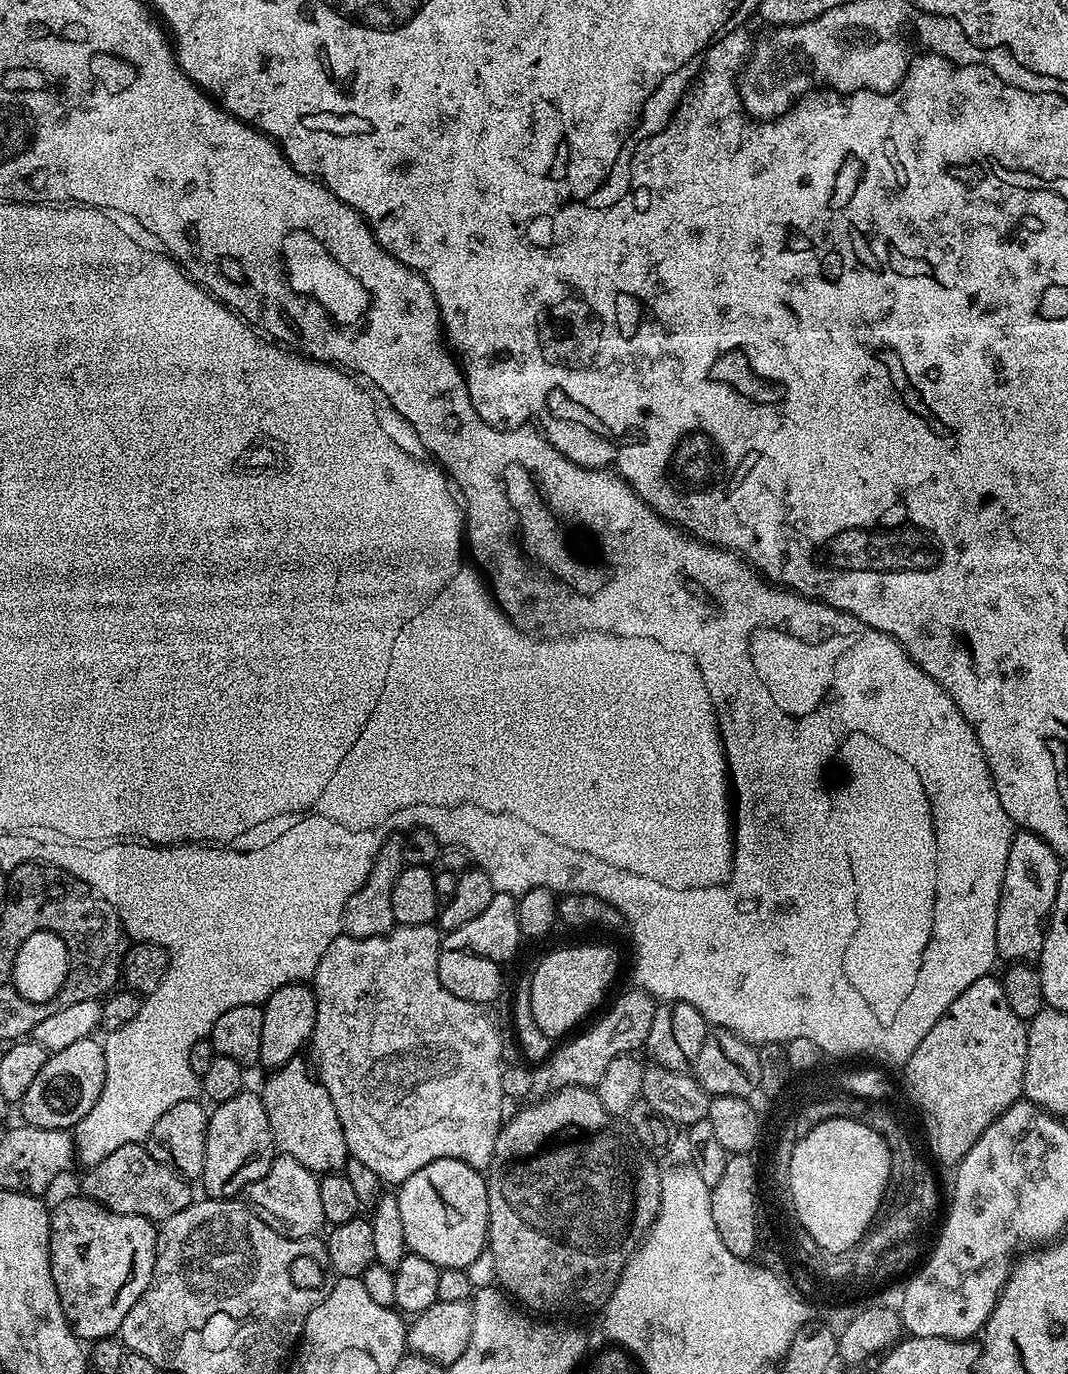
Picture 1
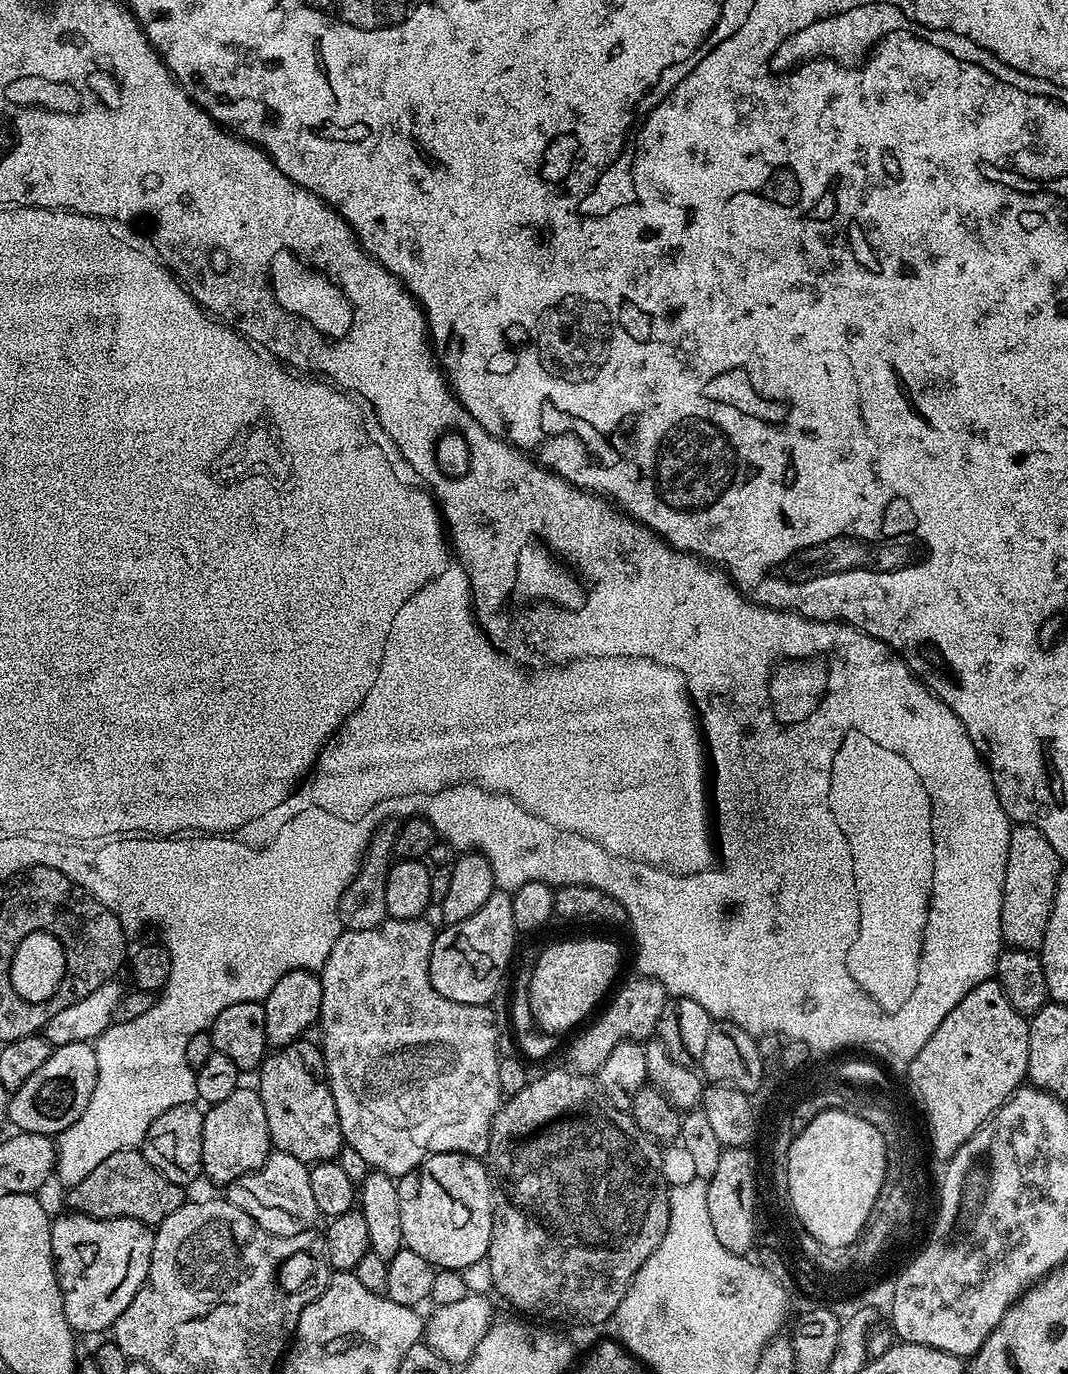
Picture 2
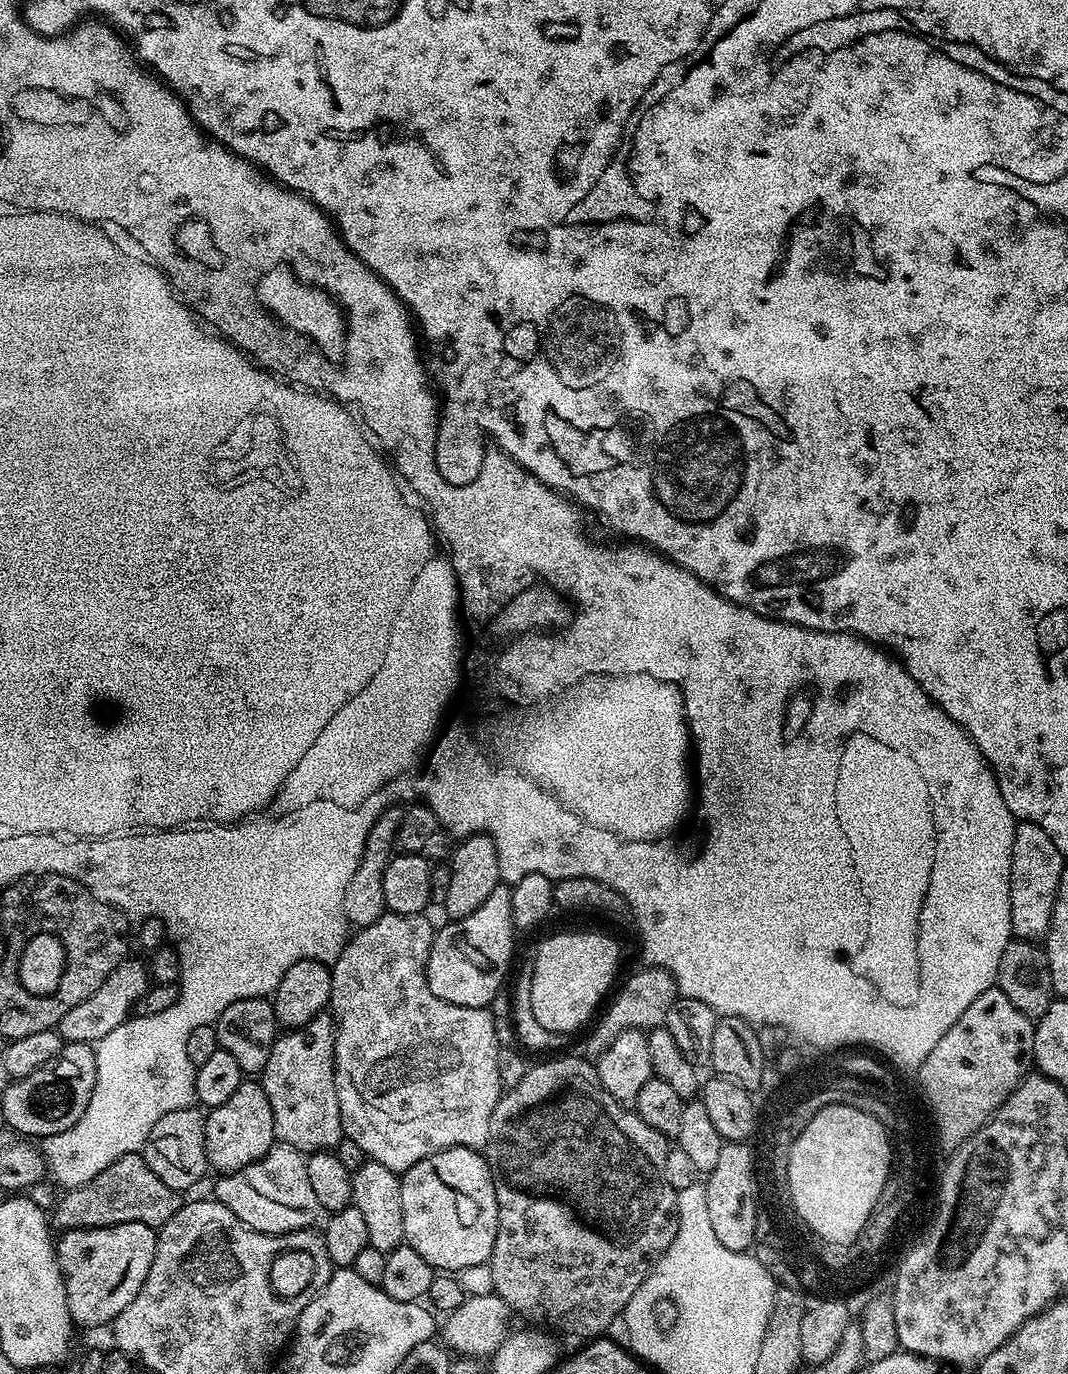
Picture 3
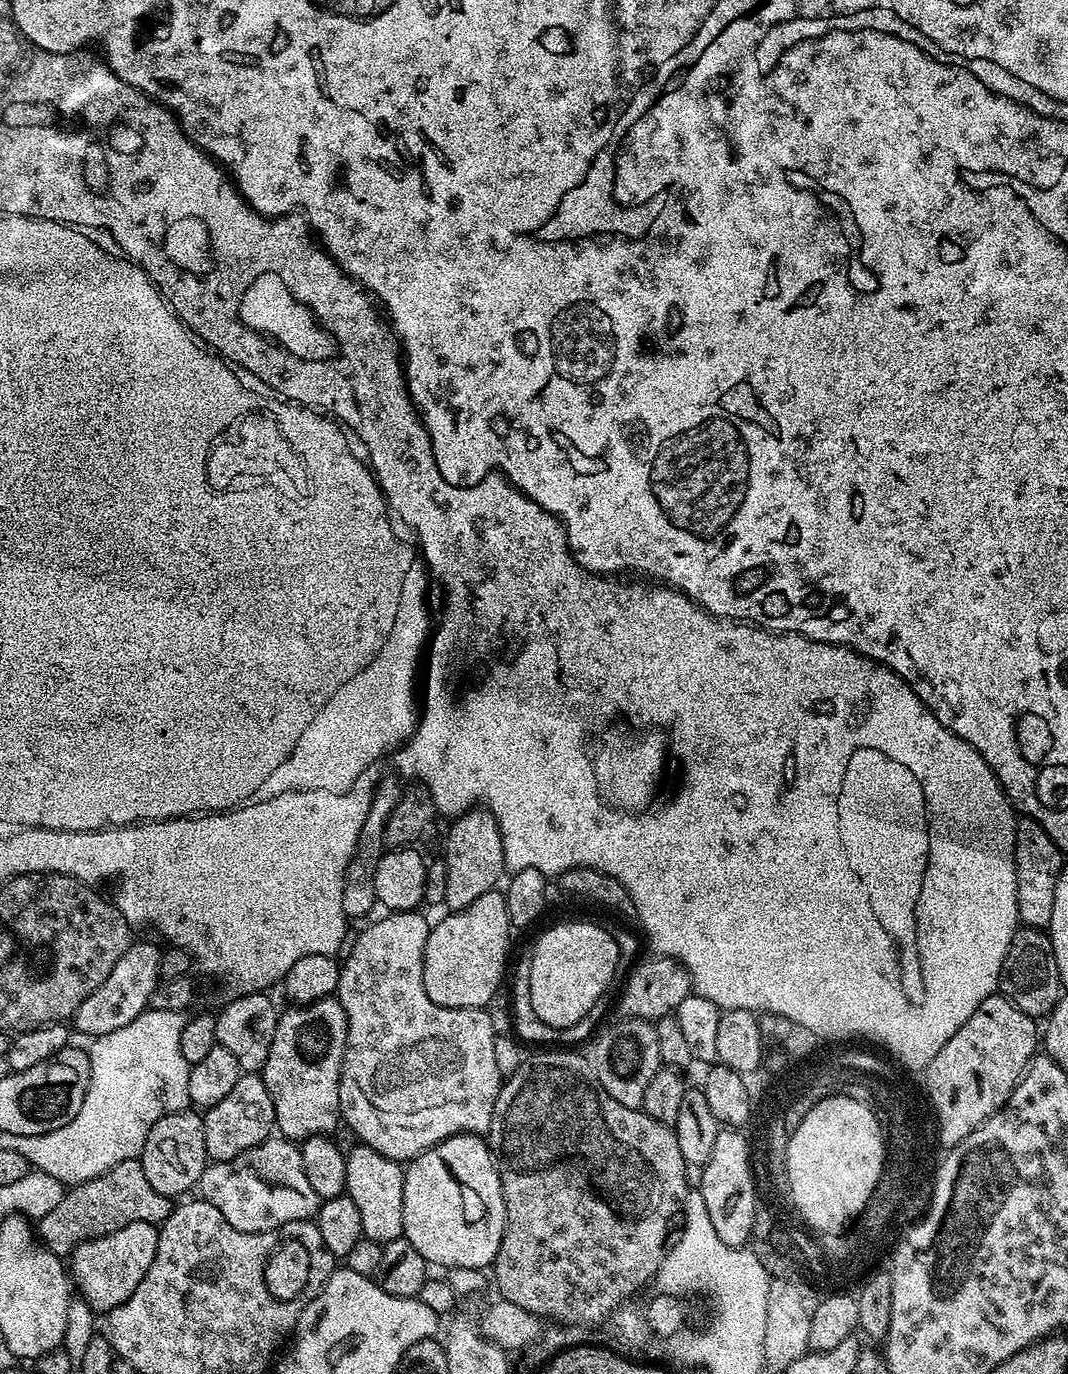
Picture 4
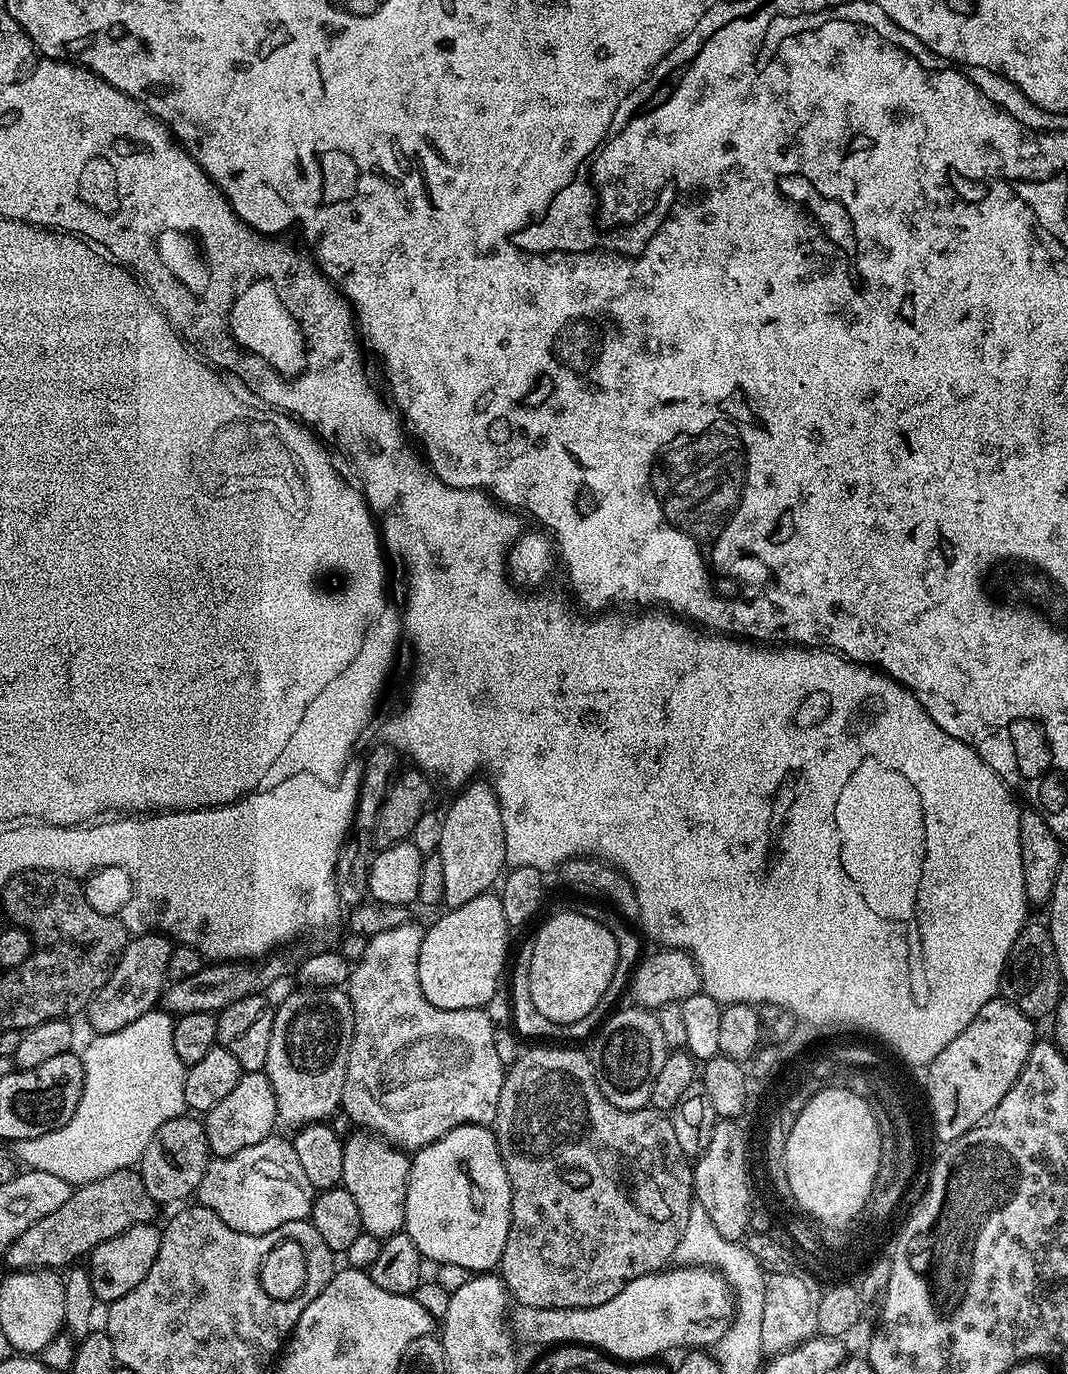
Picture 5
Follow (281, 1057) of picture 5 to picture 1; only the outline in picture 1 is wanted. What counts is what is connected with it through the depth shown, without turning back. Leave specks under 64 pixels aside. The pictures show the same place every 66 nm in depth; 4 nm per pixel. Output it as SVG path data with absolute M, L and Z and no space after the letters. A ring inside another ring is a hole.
M303 1055L295 1056L290 1058L290 1062L267 1073L268 1081L265 1082L264 1088L259 1089L262 1102L266 1106L266 1118L270 1118L274 1142L283 1155L294 1158L294 1162L302 1162L302 1166L317 1174L340 1172L350 1159L346 1134L342 1130L338 1110L334 1110L334 1102L330 1102L330 1094L326 1094L326 1086L321 1082L315 1067L309 1061L307 1064L304 1059Z

